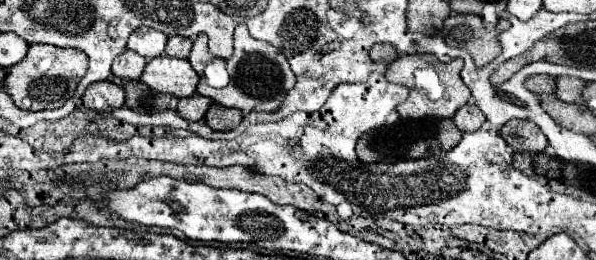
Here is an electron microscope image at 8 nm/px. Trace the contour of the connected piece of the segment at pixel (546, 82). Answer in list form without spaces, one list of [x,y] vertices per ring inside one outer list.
[[[534,75],[534,77],[528,77],[524,81],[526,89],[530,89],[532,93],[536,95],[552,95],[554,89],[556,89],[556,81],[554,77],[548,77],[548,75]]]

